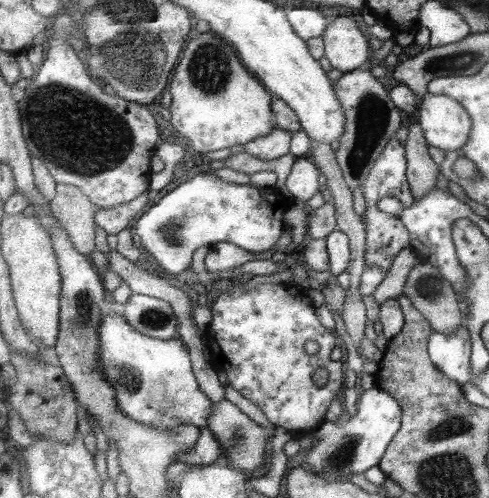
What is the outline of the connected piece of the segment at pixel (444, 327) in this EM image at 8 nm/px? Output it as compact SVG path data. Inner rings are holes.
M419 264L407 278L403 294L413 300L421 314L425 314L435 332L447 336L461 328L463 314L459 308L459 294L435 266Z

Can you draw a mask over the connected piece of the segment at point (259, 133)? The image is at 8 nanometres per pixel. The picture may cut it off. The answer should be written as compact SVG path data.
M211 30L203 36L193 36L185 46L183 58L175 68L171 94L171 122L167 126L189 150L201 156L235 144L247 146L249 142L257 142L257 138L267 138L279 128L275 126L277 120L271 110L267 86L251 76L237 50Z

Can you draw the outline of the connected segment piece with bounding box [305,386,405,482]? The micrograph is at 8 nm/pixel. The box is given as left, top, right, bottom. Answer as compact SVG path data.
M375 386L373 390L359 394L359 406L357 416L349 418L347 424L337 422L325 422L321 430L313 432L315 444L307 452L307 468L309 472L323 476L327 482L343 482L349 474L361 474L369 472L375 466L381 466L385 454L389 452L389 446L397 438L401 426L403 426L403 406L401 402L389 394L387 390Z

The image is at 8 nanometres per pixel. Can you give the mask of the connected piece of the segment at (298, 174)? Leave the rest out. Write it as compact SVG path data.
M299 158L291 176L289 176L289 198L295 202L309 202L315 194L319 194L319 188L321 188L321 170L319 166L309 160L309 158Z

